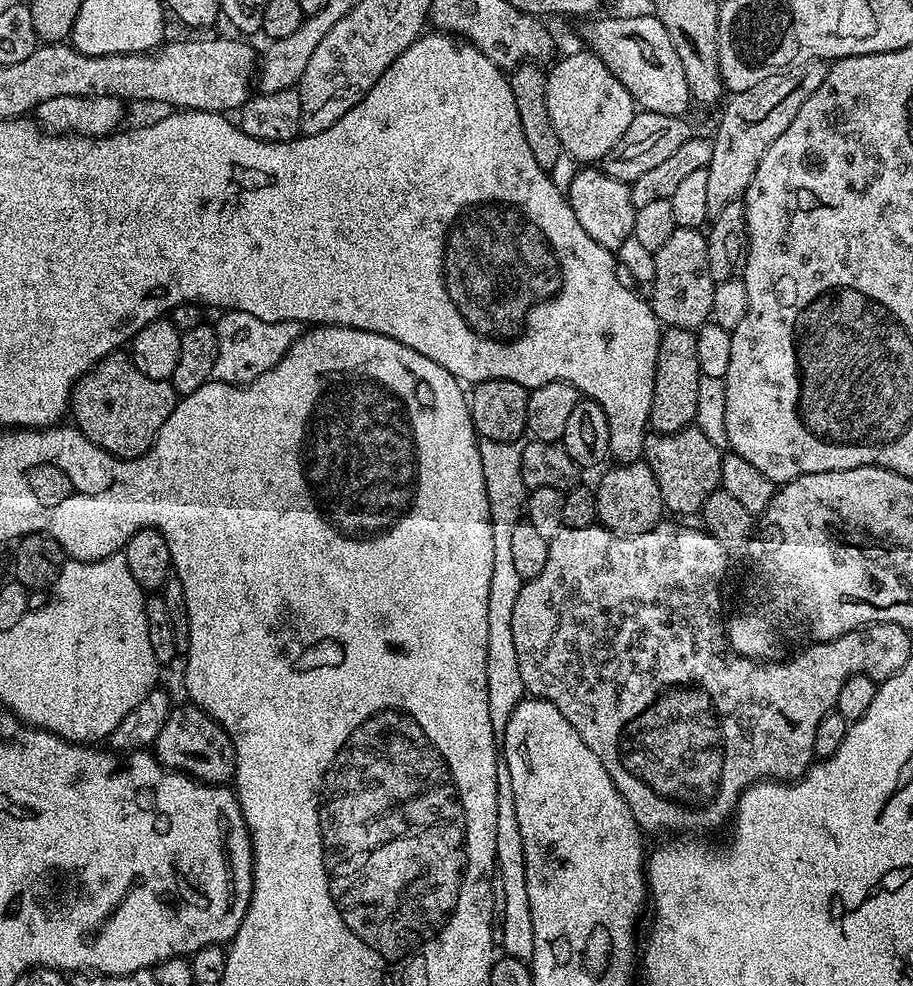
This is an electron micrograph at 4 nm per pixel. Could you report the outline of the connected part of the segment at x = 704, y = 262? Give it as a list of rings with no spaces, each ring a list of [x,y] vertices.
[[[677,228],[662,250],[654,253],[654,282],[650,286],[652,312],[664,328],[699,330],[709,323],[716,281],[710,278],[708,237],[699,228]]]

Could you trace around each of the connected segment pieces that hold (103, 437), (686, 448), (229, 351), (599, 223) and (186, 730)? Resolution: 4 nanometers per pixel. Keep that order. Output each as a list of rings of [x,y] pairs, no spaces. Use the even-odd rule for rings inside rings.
[[[117,350],[102,358],[79,380],[70,397],[70,416],[94,446],[117,456],[133,460],[145,456],[156,441],[162,422],[170,418],[178,399],[177,392],[166,380],[151,380],[134,366],[131,355]]]
[[[689,426],[683,428],[680,432],[645,435],[642,459],[645,464],[650,466],[650,470],[654,470],[654,478],[658,482],[658,490],[662,490],[662,502],[665,509],[669,513],[673,512],[676,515],[673,517],[688,518],[684,516],[695,517],[706,502],[706,498],[710,498],[710,494],[714,494],[716,489],[720,487],[721,455],[721,449],[716,448],[714,442],[710,442],[710,438],[706,438],[706,434],[702,434],[700,429],[695,426]]]
[[[235,310],[223,313],[214,327],[218,338],[218,358],[214,358],[213,380],[221,380],[227,384],[248,384],[254,378],[266,374],[290,350],[302,331],[301,325],[294,322],[262,322],[262,318],[254,318],[254,314],[246,314]]]
[[[584,166],[574,174],[574,182],[570,182],[566,199],[574,210],[574,218],[578,218],[578,226],[598,242],[606,250],[615,253],[632,235],[636,208],[630,198],[630,187],[625,181],[610,178],[599,167]]]
[[[184,702],[181,708],[176,706],[171,709],[165,725],[158,731],[154,755],[165,769],[183,772],[185,776],[191,776],[202,784],[224,786],[236,774],[234,742],[218,722],[211,720],[202,709],[191,702]]]

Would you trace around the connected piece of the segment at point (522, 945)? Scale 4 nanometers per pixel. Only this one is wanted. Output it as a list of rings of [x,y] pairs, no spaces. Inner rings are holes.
[[[503,762],[498,766],[498,826],[496,827],[496,870],[498,873],[498,892],[504,895],[504,917],[499,917],[498,920],[498,944],[502,949],[503,955],[513,956],[519,960],[525,962],[531,961],[532,955],[534,954],[534,922],[530,918],[530,898],[526,898],[526,862],[524,861],[524,847],[522,846],[522,830],[518,830],[518,814],[514,814],[514,789],[512,783],[510,783],[510,770]]]

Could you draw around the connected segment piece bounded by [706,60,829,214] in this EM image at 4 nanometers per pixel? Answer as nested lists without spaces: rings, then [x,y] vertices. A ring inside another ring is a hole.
[[[811,60],[805,64],[798,64],[788,72],[778,74],[774,78],[766,78],[766,82],[758,82],[758,86],[750,90],[742,90],[727,97],[723,105],[724,113],[721,114],[720,121],[716,124],[716,136],[711,137],[712,157],[707,166],[708,185],[706,189],[706,206],[709,213],[721,212],[723,207],[728,206],[730,202],[743,197],[754,178],[754,170],[758,170],[758,162],[762,162],[762,154],[766,154],[766,150],[774,146],[776,139],[785,132],[786,126],[794,122],[794,114],[798,114],[802,102],[806,102],[806,98],[810,98],[810,94],[814,94],[814,90],[818,90],[822,82],[826,82],[828,69],[829,65],[825,61]]]

